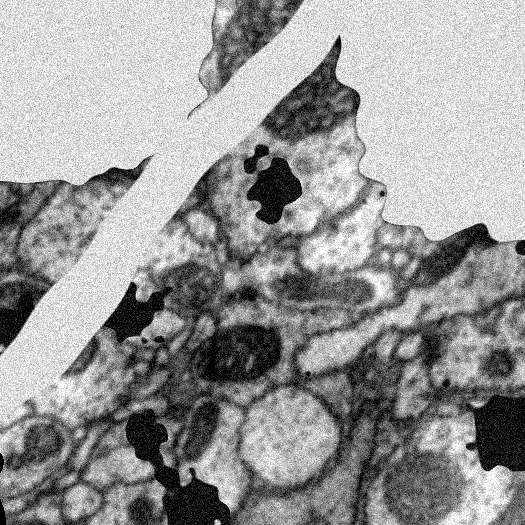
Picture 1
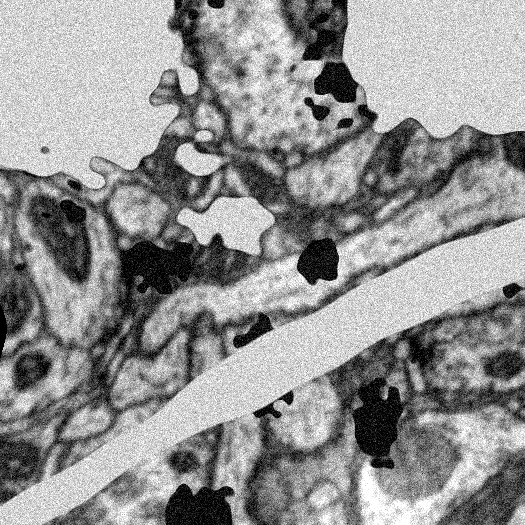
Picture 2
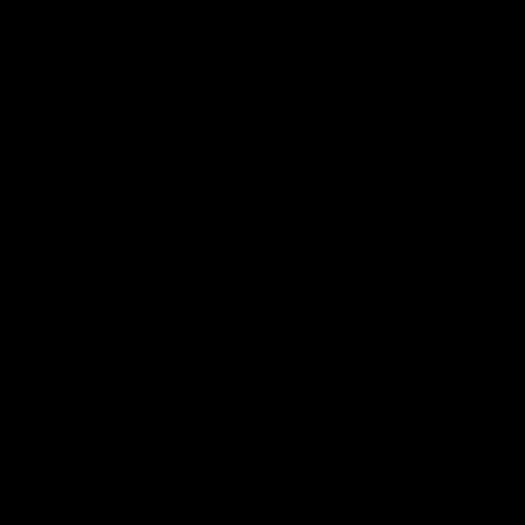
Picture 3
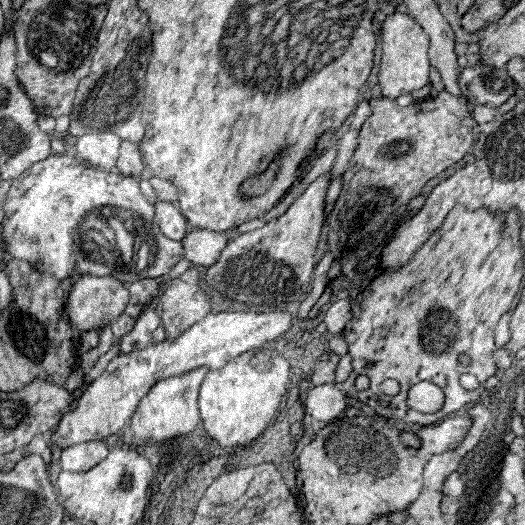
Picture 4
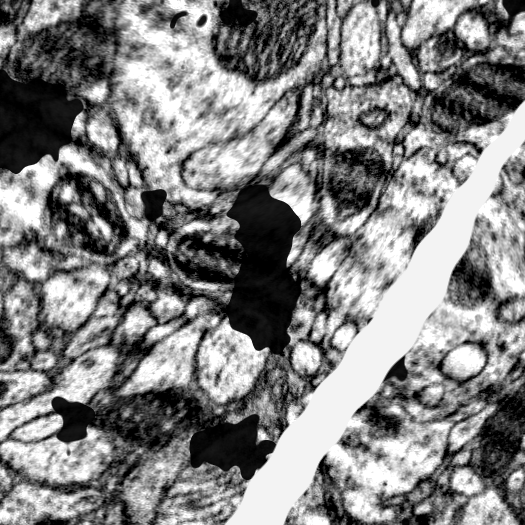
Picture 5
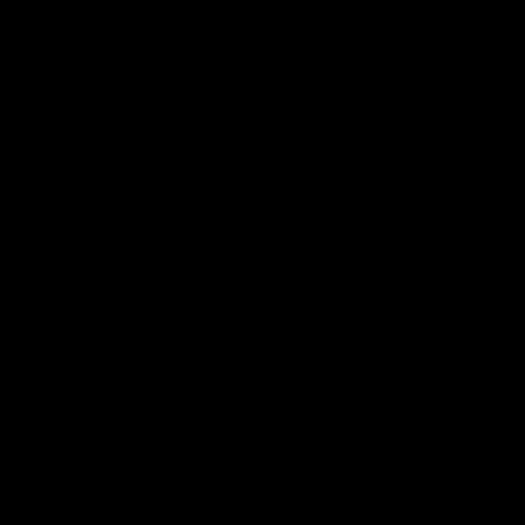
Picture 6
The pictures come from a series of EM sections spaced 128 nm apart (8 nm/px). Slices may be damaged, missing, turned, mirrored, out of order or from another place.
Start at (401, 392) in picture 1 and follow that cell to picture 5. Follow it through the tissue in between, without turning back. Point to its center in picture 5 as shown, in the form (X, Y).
(298, 327)

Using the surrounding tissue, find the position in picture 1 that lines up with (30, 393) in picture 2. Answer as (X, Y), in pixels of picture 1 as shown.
(18, 465)

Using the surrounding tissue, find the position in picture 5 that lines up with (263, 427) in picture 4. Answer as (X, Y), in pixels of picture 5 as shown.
(254, 383)

